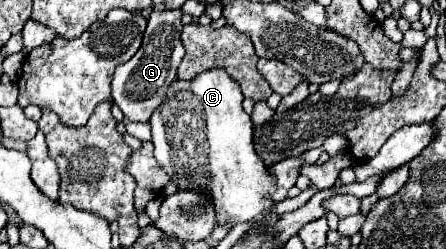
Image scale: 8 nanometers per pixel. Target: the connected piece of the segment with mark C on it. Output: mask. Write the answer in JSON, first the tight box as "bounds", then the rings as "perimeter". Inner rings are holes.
{"bounds":[150,66,274,226],"perimeter":[[[214,66],[206,72],[200,72],[190,82],[174,80],[174,84],[166,90],[164,102],[154,110],[154,116],[150,118],[156,160],[162,164],[164,172],[180,186],[180,190],[204,192],[214,198],[220,226],[248,222],[254,216],[262,216],[274,204],[266,198],[270,192],[274,192],[274,176],[268,174],[268,168],[254,150],[252,120],[244,112],[242,100],[244,96],[238,88],[238,82],[232,80],[224,68]]]}

